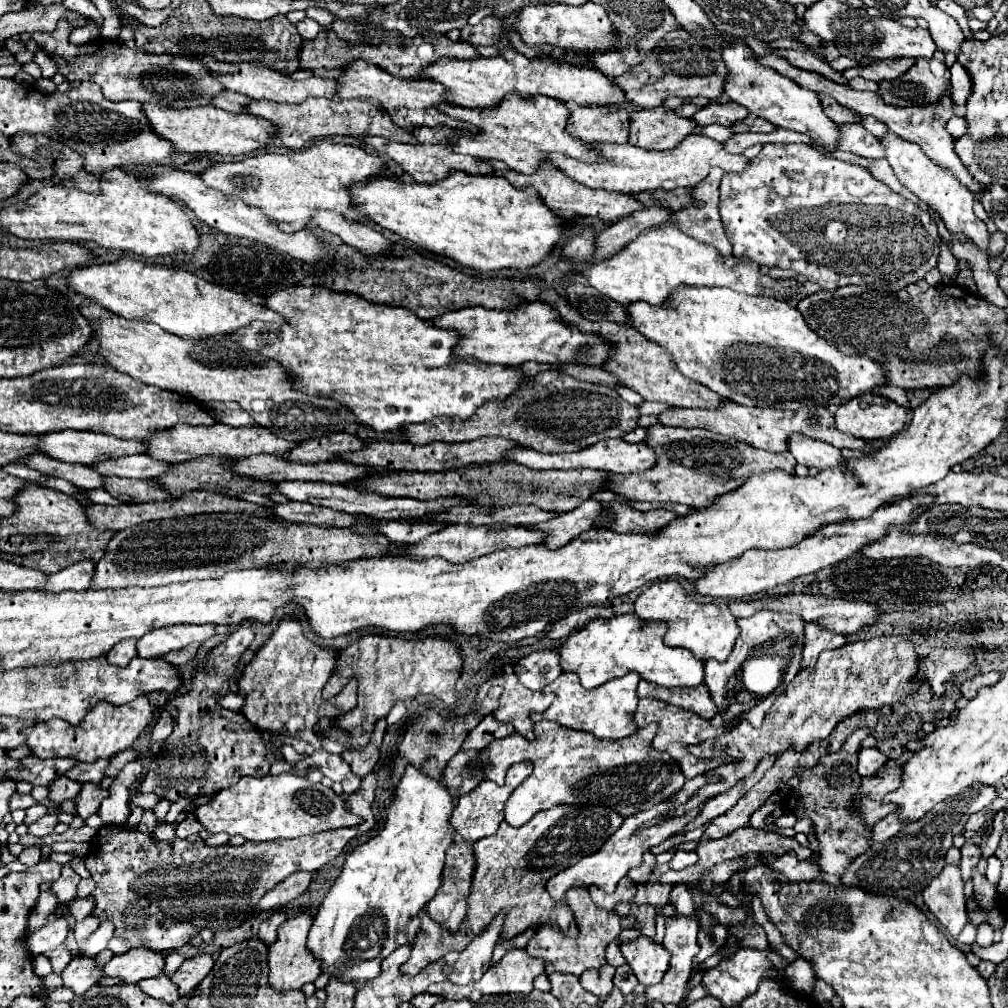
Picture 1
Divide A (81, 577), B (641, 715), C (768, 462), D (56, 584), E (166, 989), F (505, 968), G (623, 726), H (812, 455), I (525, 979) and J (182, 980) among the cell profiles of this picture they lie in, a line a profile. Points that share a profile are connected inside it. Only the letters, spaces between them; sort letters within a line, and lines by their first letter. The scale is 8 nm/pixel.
A D
B
C
E
F I
G
H
J

